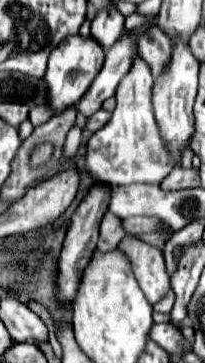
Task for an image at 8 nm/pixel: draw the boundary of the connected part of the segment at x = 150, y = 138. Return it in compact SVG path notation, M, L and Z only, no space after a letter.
M134 49L134 61L130 71L122 77L118 89L116 89L116 109L112 113L112 119L106 127L96 131L88 141L88 153L86 153L86 165L82 171L88 171L94 181L98 183L110 183L110 185L130 185L130 183L162 183L162 179L176 167L172 161L168 161L168 153L164 153L164 145L160 145L160 133L156 129L156 119L152 113L152 73L146 65L146 61L138 55L138 49Z

